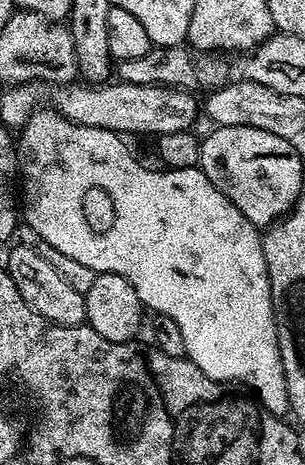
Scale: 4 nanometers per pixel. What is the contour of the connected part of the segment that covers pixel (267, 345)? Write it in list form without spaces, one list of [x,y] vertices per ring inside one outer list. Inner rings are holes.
[[[36,109],[17,135],[21,199],[22,202],[23,199],[27,202],[27,211],[25,207],[26,226],[32,227],[45,241],[49,241],[49,245],[53,245],[53,249],[61,249],[61,253],[65,253],[65,257],[73,257],[73,261],[81,261],[81,265],[89,265],[89,269],[93,269],[96,273],[108,271],[125,277],[125,281],[129,281],[129,285],[133,285],[137,289],[137,297],[143,302],[144,308],[148,312],[164,315],[177,321],[177,329],[181,329],[186,358],[192,359],[209,377],[224,381],[240,379],[241,382],[248,383],[256,391],[254,394],[263,410],[279,413],[279,410],[284,410],[287,407],[289,393],[287,392],[287,383],[281,374],[283,362],[279,359],[279,343],[275,339],[275,314],[271,304],[271,286],[267,276],[260,228],[254,227],[243,216],[241,209],[237,209],[237,205],[230,203],[211,184],[209,177],[205,177],[205,173],[199,170],[198,166],[176,171],[170,169],[154,171],[151,167],[142,167],[131,156],[131,151],[123,139],[126,138],[117,131],[79,126],[54,109],[48,109],[48,111]]]

